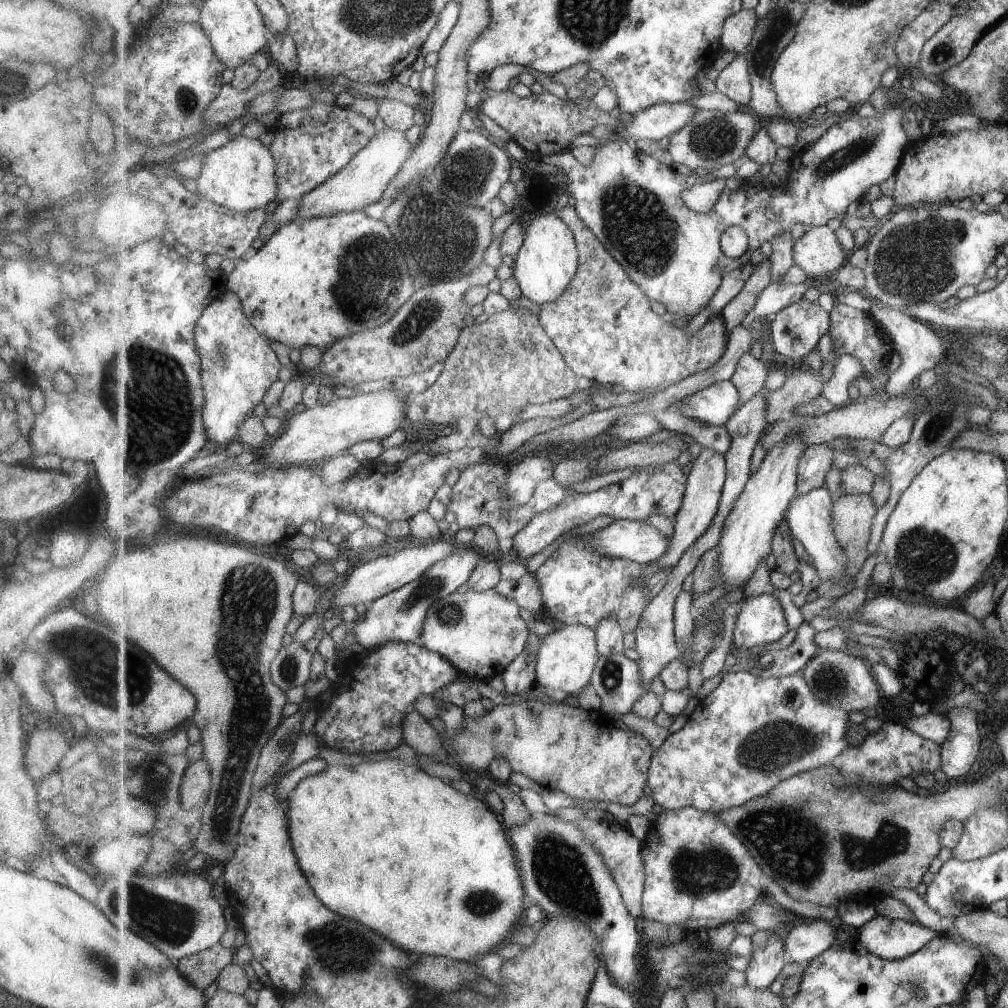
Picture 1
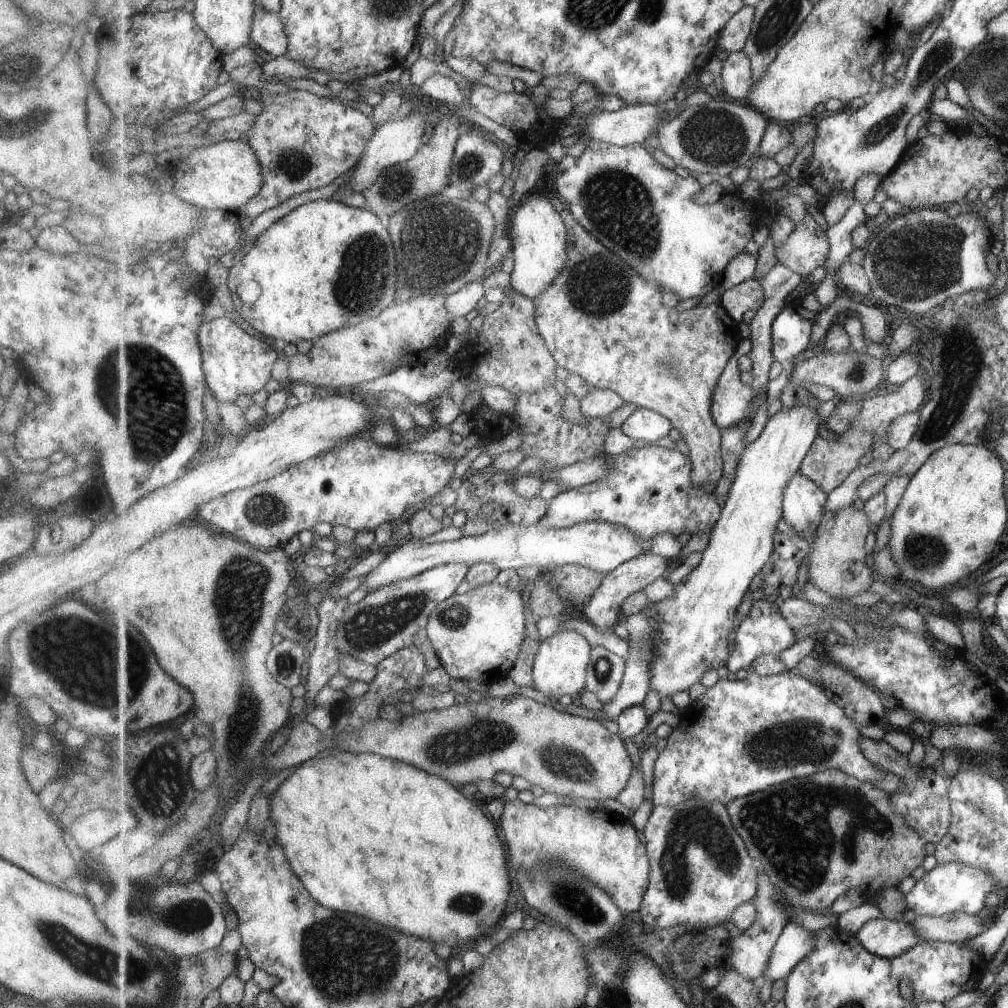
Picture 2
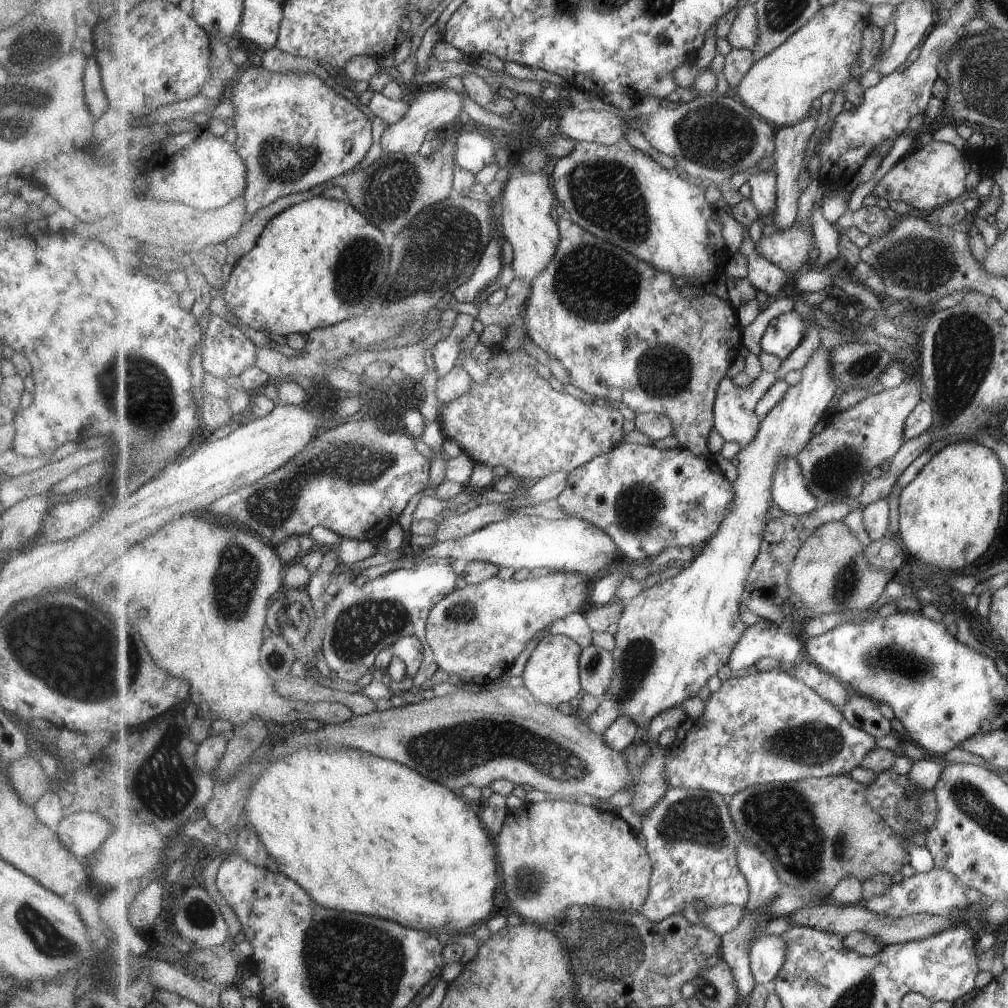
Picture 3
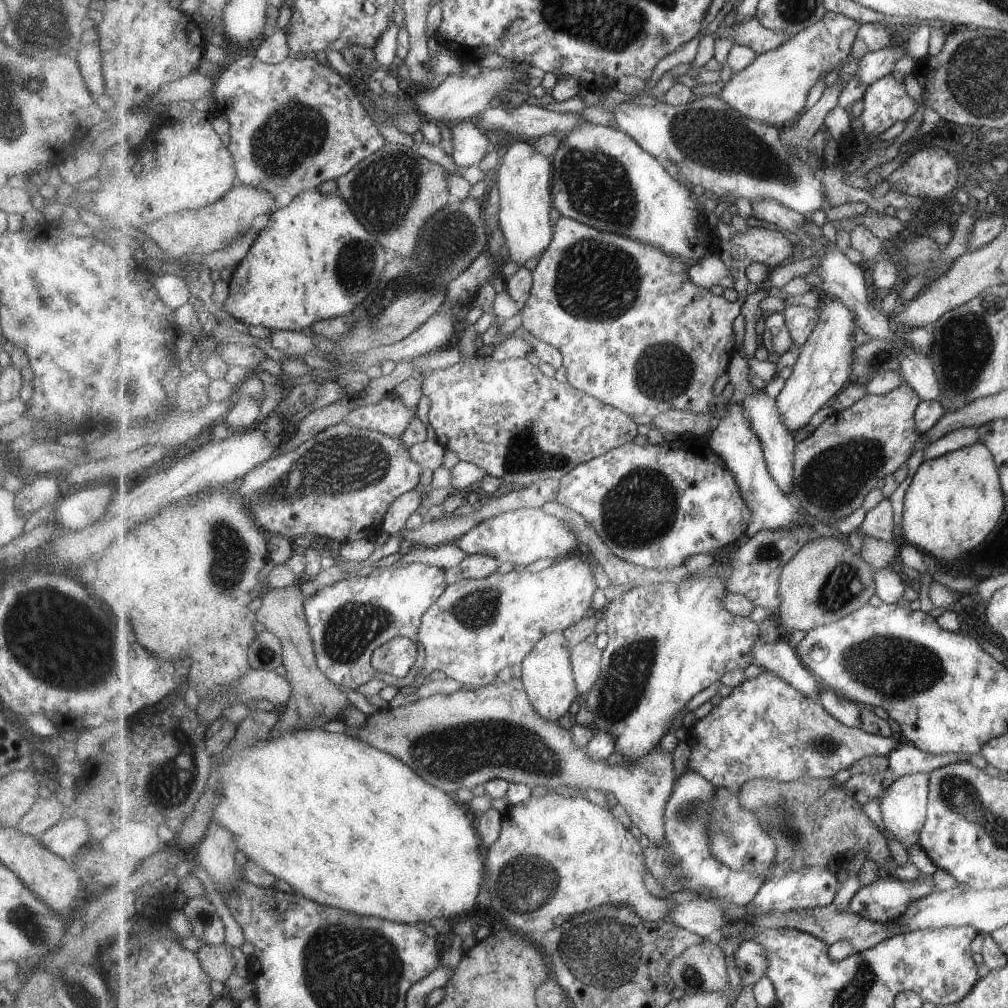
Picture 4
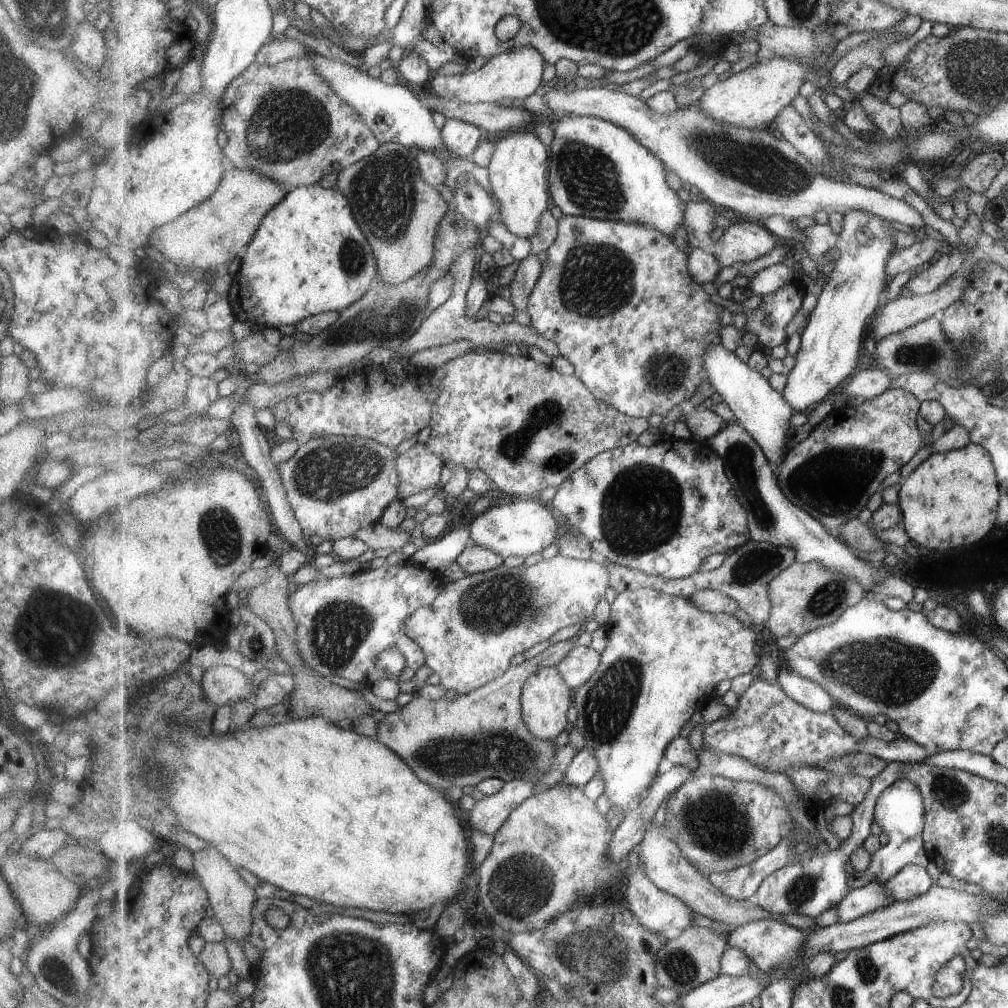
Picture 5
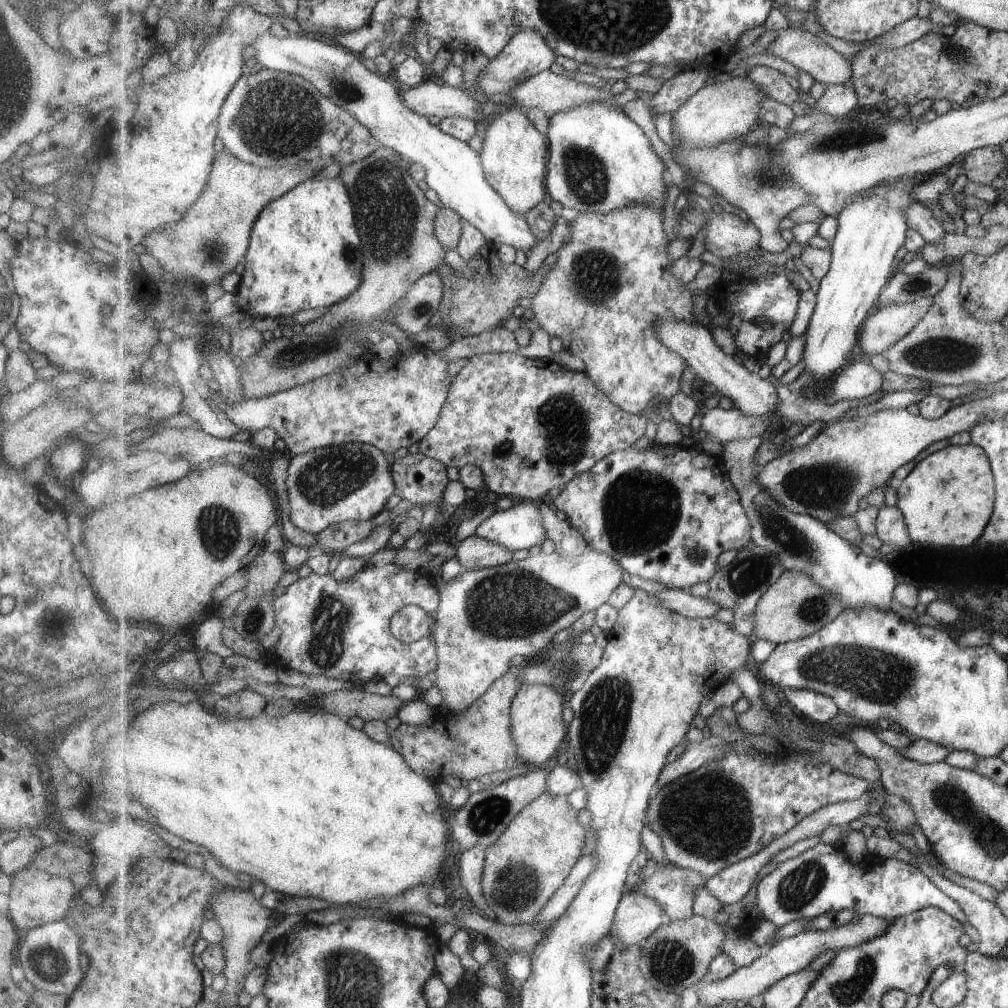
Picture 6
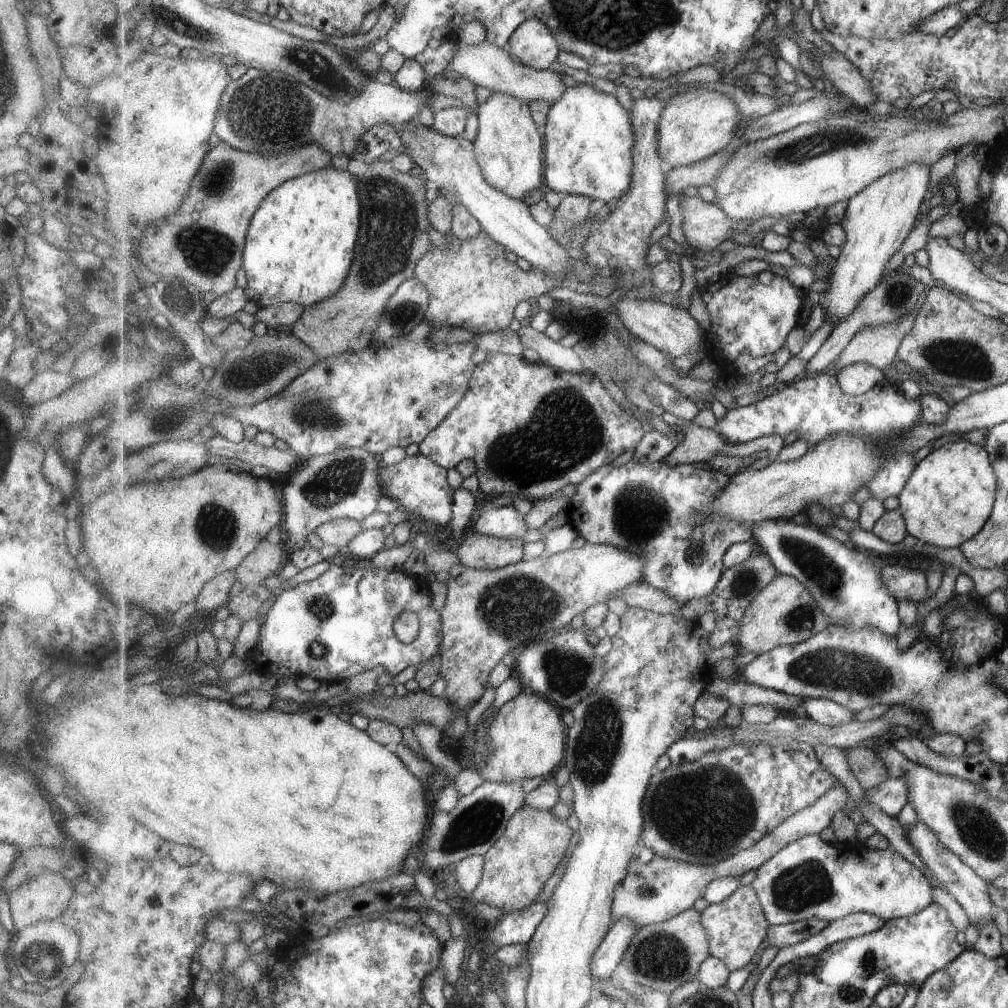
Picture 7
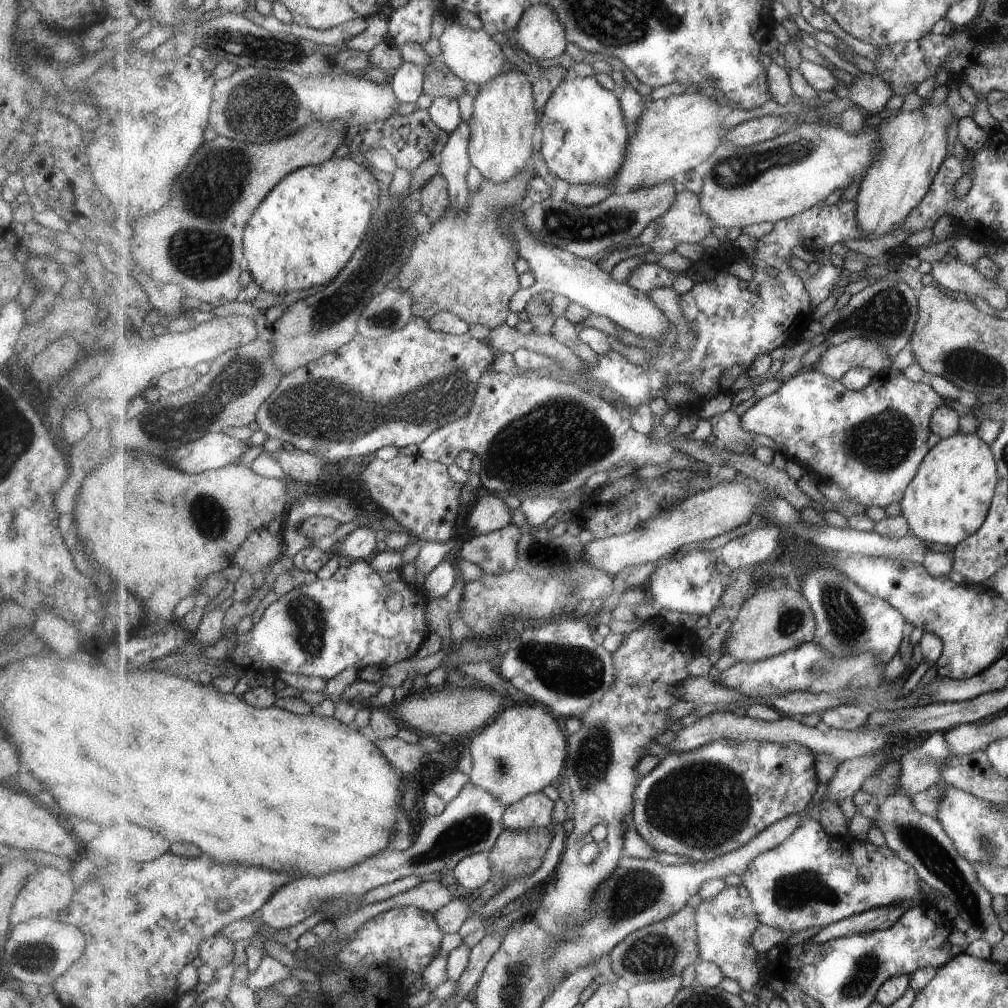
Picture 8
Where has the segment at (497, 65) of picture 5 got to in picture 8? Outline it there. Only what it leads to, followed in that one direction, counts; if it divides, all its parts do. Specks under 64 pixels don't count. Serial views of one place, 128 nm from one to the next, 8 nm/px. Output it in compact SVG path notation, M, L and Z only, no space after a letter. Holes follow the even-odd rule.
M528 6L513 38L517 40L518 49L537 59L561 56L569 45L566 26L549 6Z

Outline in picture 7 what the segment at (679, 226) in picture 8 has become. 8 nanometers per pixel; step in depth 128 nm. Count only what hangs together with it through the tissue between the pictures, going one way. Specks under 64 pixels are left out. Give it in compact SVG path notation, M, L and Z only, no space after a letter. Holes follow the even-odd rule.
M682 194L679 198L682 230L687 244L694 249L711 251L737 231L735 223L716 203L706 202L700 195Z

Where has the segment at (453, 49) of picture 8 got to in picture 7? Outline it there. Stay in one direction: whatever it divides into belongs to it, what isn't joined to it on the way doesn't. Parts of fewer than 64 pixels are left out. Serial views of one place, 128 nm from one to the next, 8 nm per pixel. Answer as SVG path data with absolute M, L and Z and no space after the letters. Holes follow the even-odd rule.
M487 40L475 46L458 44L457 48L455 58L449 64L449 69L467 76L475 84L491 91L510 94L513 98L520 98L528 103L534 100L545 100L549 104L555 104L555 102L559 102L563 98L563 94L569 88L569 86L567 87L563 84L563 80L561 80L562 74L553 70L537 70L530 66L525 66L517 58L513 58L507 52L506 47L493 46Z

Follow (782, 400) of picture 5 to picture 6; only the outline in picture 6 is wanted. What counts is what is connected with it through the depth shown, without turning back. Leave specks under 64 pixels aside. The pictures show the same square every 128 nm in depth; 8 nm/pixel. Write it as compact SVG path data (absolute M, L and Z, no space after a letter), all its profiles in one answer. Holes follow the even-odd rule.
M663 320L663 322L659 322L659 335L671 350L675 350L677 354L681 354L686 359L688 367L697 378L715 386L722 396L729 398L733 409L741 410L743 414L747 414L751 418L771 418L767 414L778 412L775 409L777 406L775 383L761 378L758 372L751 372L739 357L727 354L713 340L713 334L709 332L707 326L679 322L679 320Z

